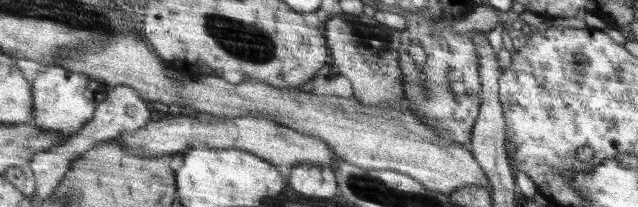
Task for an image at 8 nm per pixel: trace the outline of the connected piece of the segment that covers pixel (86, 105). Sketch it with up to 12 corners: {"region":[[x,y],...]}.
{"region":[[55,62],[34,81],[32,123],[67,142],[106,98]]}

